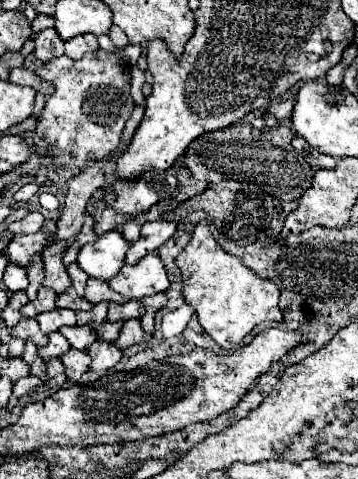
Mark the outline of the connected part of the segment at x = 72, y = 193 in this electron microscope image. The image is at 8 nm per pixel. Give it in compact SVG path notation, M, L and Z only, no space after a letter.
M88 166L84 168L76 178L68 182L68 194L66 194L66 204L58 222L56 230L56 240L70 240L74 238L82 224L84 224L84 212L86 204L92 198L92 194L106 184L104 170L100 166Z

